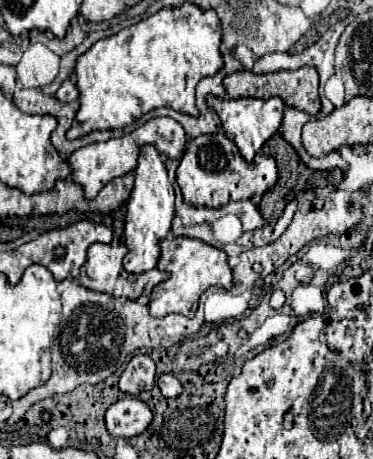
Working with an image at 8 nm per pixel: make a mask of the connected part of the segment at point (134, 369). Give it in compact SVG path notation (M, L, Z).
M148 354L134 356L120 376L120 390L138 396L142 390L150 390L156 382L156 364Z

